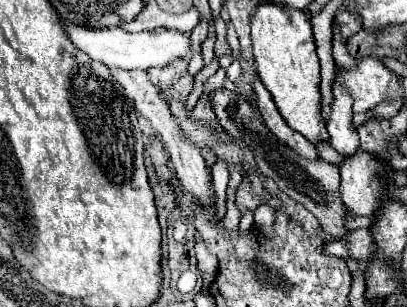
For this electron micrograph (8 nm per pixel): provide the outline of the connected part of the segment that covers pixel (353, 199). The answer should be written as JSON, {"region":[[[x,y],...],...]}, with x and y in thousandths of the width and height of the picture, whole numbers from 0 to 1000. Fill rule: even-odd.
{"region":[[[887,495],[877,515],[857,515],[838,541],[838,658],[862,704],[916,704],[926,691],[926,658],[936,658],[936,593],[926,593],[926,521],[916,502]]]}

